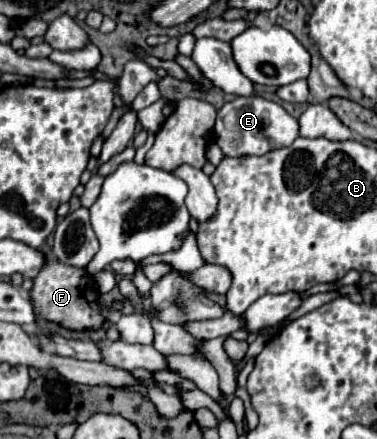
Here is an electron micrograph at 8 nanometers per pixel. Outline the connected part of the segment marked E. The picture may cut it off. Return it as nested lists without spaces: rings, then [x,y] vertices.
[[[236,97],[224,103],[218,109],[214,141],[224,155],[242,157],[242,155],[264,155],[278,147],[288,147],[298,137],[298,121],[278,103],[264,97]]]

